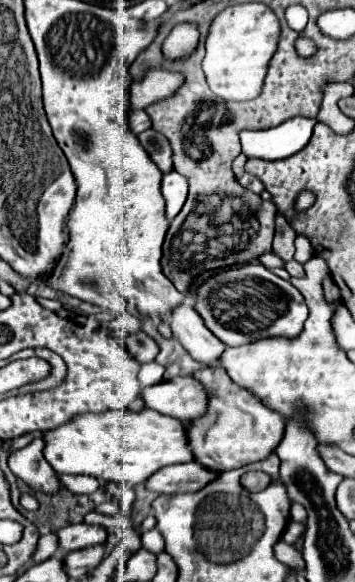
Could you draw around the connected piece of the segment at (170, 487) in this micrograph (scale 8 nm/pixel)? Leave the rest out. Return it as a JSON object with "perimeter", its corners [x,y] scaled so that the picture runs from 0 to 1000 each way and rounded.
{"perimeter":[[[527,794],[527,797],[487,797],[454,804],[414,825],[414,838],[448,849],[499,849],[499,845],[555,845],[594,825],[606,825],[617,811],[583,811],[572,797]]]}

